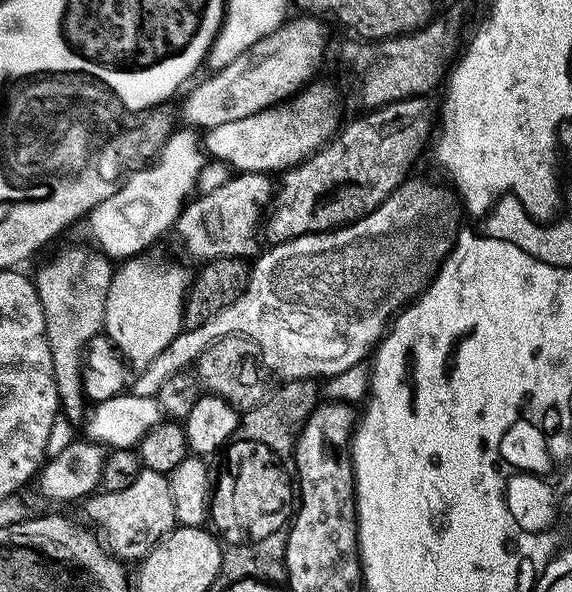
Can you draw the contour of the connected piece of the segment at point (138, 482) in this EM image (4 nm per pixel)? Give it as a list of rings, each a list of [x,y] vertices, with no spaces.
[[[141,467],[130,486],[121,492],[93,494],[83,501],[82,507],[88,515],[87,523],[98,533],[104,547],[121,562],[139,561],[152,545],[177,527],[167,475],[146,467]]]

